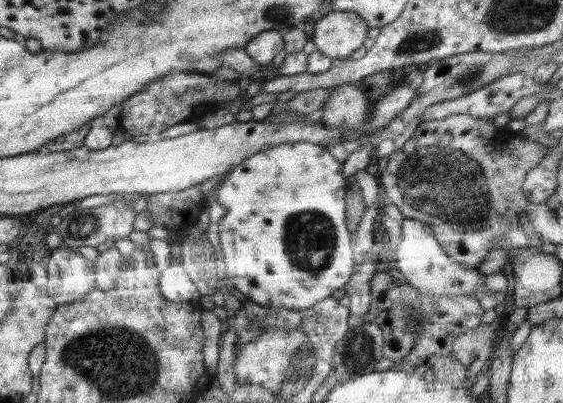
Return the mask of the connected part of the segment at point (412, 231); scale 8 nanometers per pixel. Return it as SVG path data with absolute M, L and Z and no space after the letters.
M405 218L402 223L401 241L396 249L394 267L405 276L407 284L424 294L434 296L472 295L472 291L486 288L486 277L477 267L469 269L462 263L453 261L440 247L438 238L428 225L418 219Z

